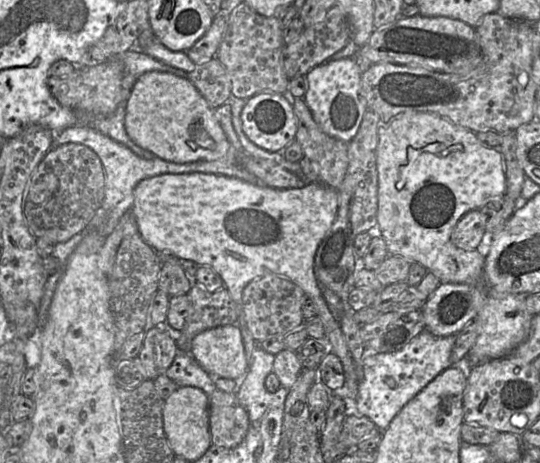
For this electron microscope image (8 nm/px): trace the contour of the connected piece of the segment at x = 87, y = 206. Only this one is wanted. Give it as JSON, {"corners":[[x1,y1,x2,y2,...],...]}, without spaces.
{"corners":[[79,143,51,148,32,173,23,202,29,230,36,238,49,238,54,244,84,232,101,206,105,192,105,172,98,155]]}

